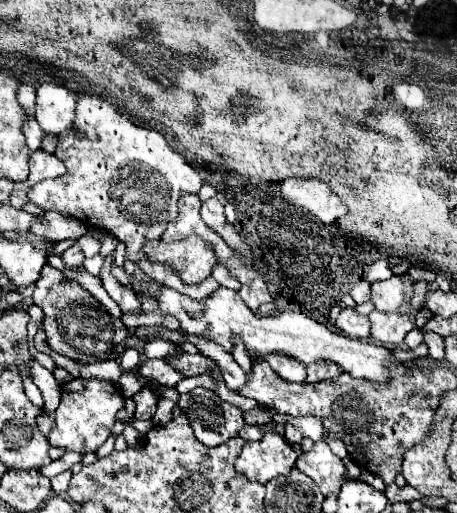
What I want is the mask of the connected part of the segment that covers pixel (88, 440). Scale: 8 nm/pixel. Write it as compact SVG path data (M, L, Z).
M74 378L62 385L60 407L56 409L56 425L52 427L48 441L52 447L60 447L64 451L76 451L80 455L94 453L110 437L118 411L124 407L124 397L112 383L96 378Z

